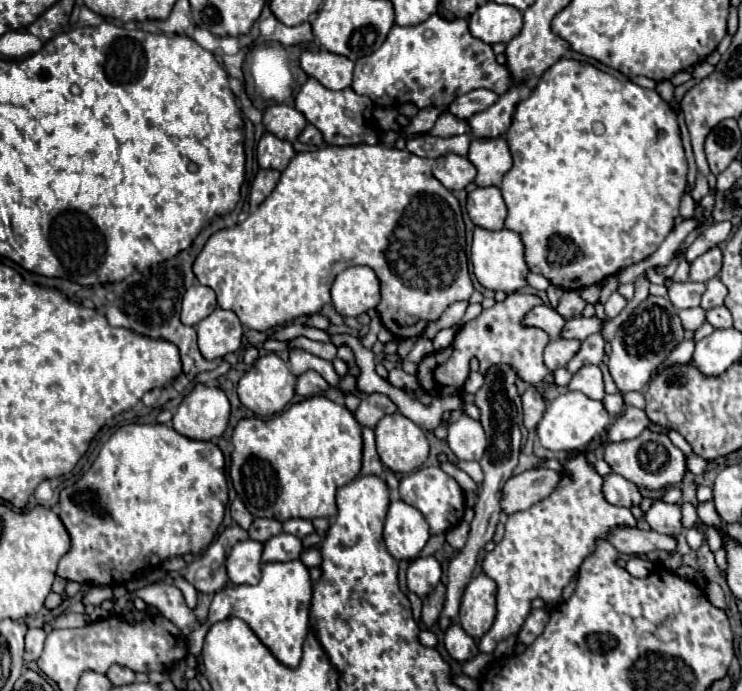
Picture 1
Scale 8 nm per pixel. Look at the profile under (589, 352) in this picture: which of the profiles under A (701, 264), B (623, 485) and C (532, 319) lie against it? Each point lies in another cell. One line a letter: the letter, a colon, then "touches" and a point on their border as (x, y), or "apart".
A: apart
B: apart
C: apart

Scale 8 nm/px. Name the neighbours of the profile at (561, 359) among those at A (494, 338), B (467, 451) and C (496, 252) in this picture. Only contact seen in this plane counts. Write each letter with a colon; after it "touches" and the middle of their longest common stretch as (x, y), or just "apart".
A: touches (544, 362)
B: apart
C: apart

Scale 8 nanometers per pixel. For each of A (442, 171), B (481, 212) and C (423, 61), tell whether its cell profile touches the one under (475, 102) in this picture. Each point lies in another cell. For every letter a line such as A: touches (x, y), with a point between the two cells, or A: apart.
A: apart
B: apart
C: touches (473, 90)

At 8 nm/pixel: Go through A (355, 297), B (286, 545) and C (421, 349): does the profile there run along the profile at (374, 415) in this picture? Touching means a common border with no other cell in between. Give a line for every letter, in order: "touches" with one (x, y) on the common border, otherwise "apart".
A: apart
B: apart
C: apart

